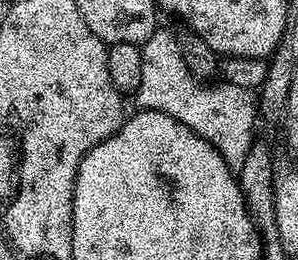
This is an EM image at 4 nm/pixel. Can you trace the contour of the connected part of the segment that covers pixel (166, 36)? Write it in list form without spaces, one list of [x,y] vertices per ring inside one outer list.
[[[158,28],[158,30],[151,35],[141,47],[141,55],[143,56],[143,76],[139,80],[139,88],[135,95],[136,104],[140,109],[143,110],[154,110],[155,112],[163,112],[167,116],[171,116],[175,120],[179,120],[179,124],[185,124],[187,128],[191,128],[191,132],[195,132],[199,136],[203,136],[203,140],[207,140],[211,143],[214,148],[223,156],[223,160],[234,172],[240,171],[243,160],[247,160],[247,152],[254,144],[255,135],[253,135],[253,129],[259,125],[259,106],[255,101],[254,95],[250,91],[239,88],[238,86],[231,85],[230,82],[222,81],[221,86],[209,86],[213,84],[206,84],[202,79],[193,77],[193,74],[189,68],[187,68],[186,61],[183,60],[182,53],[179,52],[179,47],[176,43],[176,36],[172,29],[165,30],[165,28]]]

